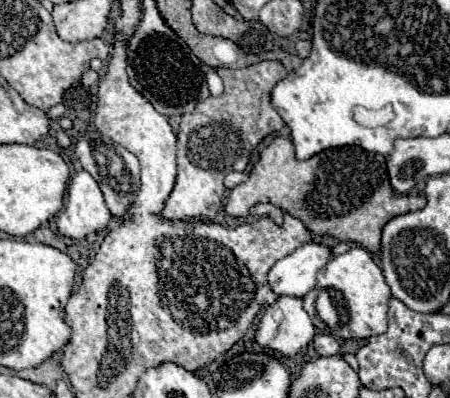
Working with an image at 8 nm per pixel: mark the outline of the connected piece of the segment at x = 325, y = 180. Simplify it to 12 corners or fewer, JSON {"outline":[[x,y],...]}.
{"outline":[[358,146],[296,160],[260,152],[224,214],[260,202],[318,236],[378,254],[386,222],[426,198],[392,194],[386,160]]}

